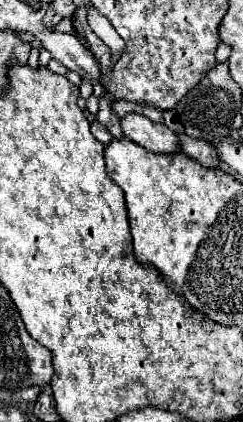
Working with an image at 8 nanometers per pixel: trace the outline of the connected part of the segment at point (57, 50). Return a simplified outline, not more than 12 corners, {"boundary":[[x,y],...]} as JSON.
{"boundary":[[44,28],[42,46],[68,70],[100,80],[96,58],[76,36]]}

